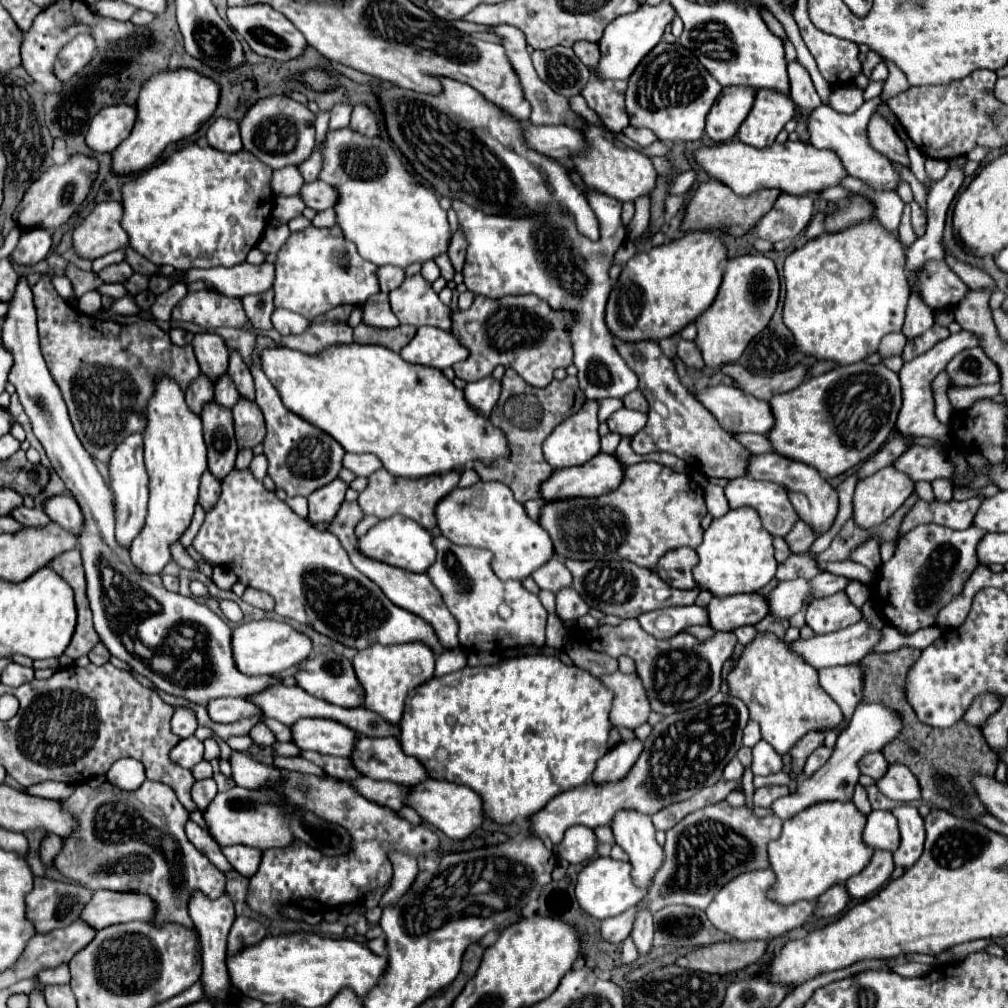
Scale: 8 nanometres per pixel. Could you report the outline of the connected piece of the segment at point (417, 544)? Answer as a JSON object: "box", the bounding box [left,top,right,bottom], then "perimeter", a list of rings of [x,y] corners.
{"box":[358,516,436,572],"perimeter":[[[392,516],[388,520],[380,520],[374,528],[370,528],[360,540],[358,540],[358,548],[362,550],[362,554],[410,570],[410,572],[426,572],[434,560],[436,560],[436,548],[432,544],[432,534],[422,528],[418,522],[404,518],[404,516]]]}

